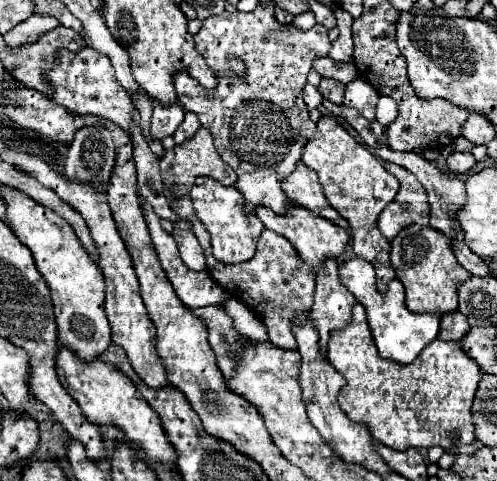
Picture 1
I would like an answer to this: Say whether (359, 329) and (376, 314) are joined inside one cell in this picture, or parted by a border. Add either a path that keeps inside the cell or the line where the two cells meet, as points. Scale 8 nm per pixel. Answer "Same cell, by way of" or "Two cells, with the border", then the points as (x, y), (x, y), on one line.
Two cells, with the border (356, 303), (361, 304), (365, 308), (367, 322), (369, 323), (373, 340), (377, 345), (379, 356), (403, 364)

